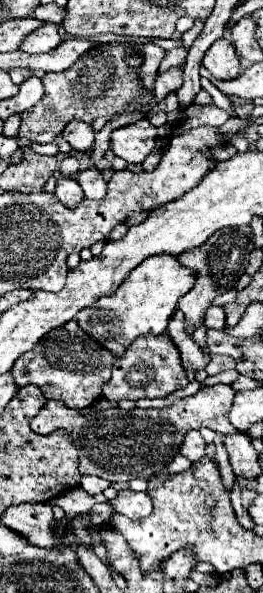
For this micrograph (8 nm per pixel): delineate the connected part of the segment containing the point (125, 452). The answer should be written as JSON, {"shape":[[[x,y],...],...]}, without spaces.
{"shape":[[[230,384],[204,386],[194,396],[178,400],[164,410],[158,408],[136,408],[130,412],[120,408],[98,410],[92,414],[80,414],[76,408],[68,408],[64,402],[48,400],[42,410],[32,420],[32,430],[36,434],[50,434],[52,430],[66,428],[80,454],[82,474],[94,474],[110,482],[130,482],[132,478],[150,480],[156,472],[164,470],[172,458],[178,454],[182,440],[188,430],[200,430],[202,426],[214,432],[236,432],[228,420],[236,390]]]}

